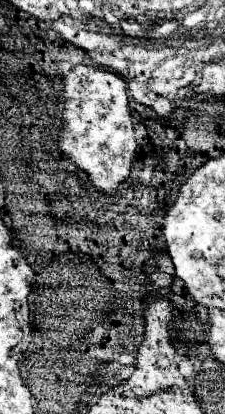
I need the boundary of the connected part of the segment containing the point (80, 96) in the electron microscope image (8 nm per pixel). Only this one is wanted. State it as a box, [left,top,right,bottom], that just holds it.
[58,64,138,196]

